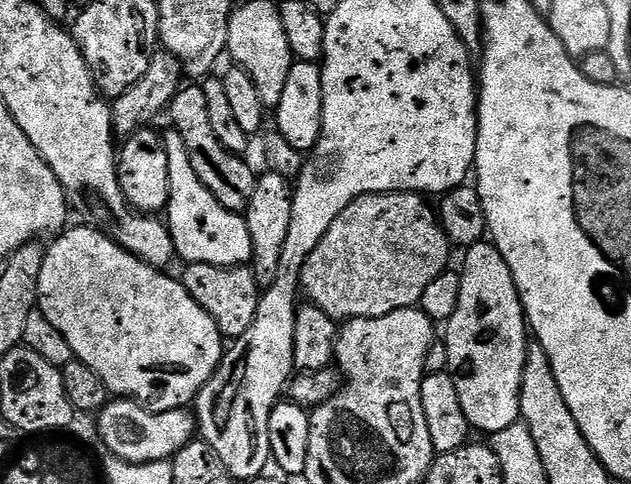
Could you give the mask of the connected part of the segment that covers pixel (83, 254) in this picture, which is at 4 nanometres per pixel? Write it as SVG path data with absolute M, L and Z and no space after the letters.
M69 227L53 239L57 240L52 245L47 245L38 278L38 311L46 314L62 338L70 342L73 357L86 362L106 382L113 397L138 400L154 412L188 408L223 360L225 337L220 335L214 318L194 302L177 277L175 280L167 276L167 271L152 268L127 252L113 242L109 233L87 227Z

